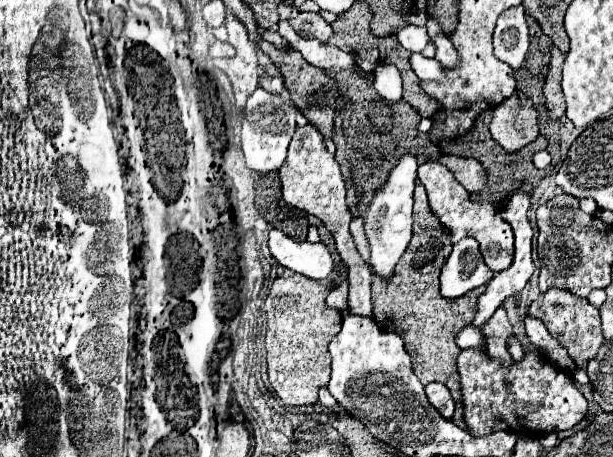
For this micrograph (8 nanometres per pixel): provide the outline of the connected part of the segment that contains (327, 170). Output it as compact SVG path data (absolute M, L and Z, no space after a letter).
M299 125L291 145L287 159L283 167L279 169L281 177L281 189L283 189L283 199L287 205L299 207L309 215L319 217L327 229L335 237L335 247L341 255L341 259L349 265L349 305L353 313L359 315L369 315L371 317L371 269L363 261L361 253L355 247L353 235L349 233L349 223L351 223L351 213L345 205L345 177L341 173L339 163L335 161L335 155L325 147L323 135L313 127L313 125Z

